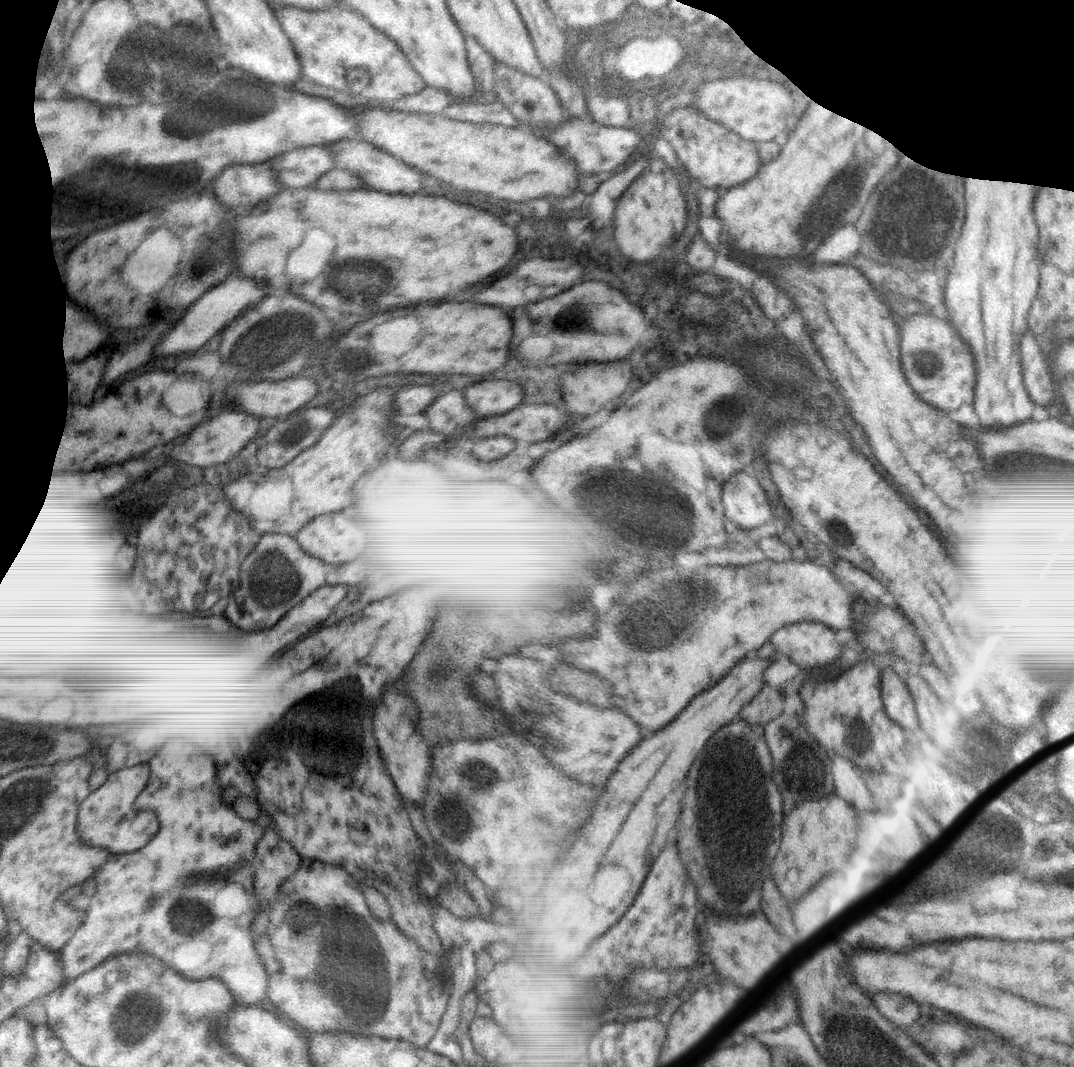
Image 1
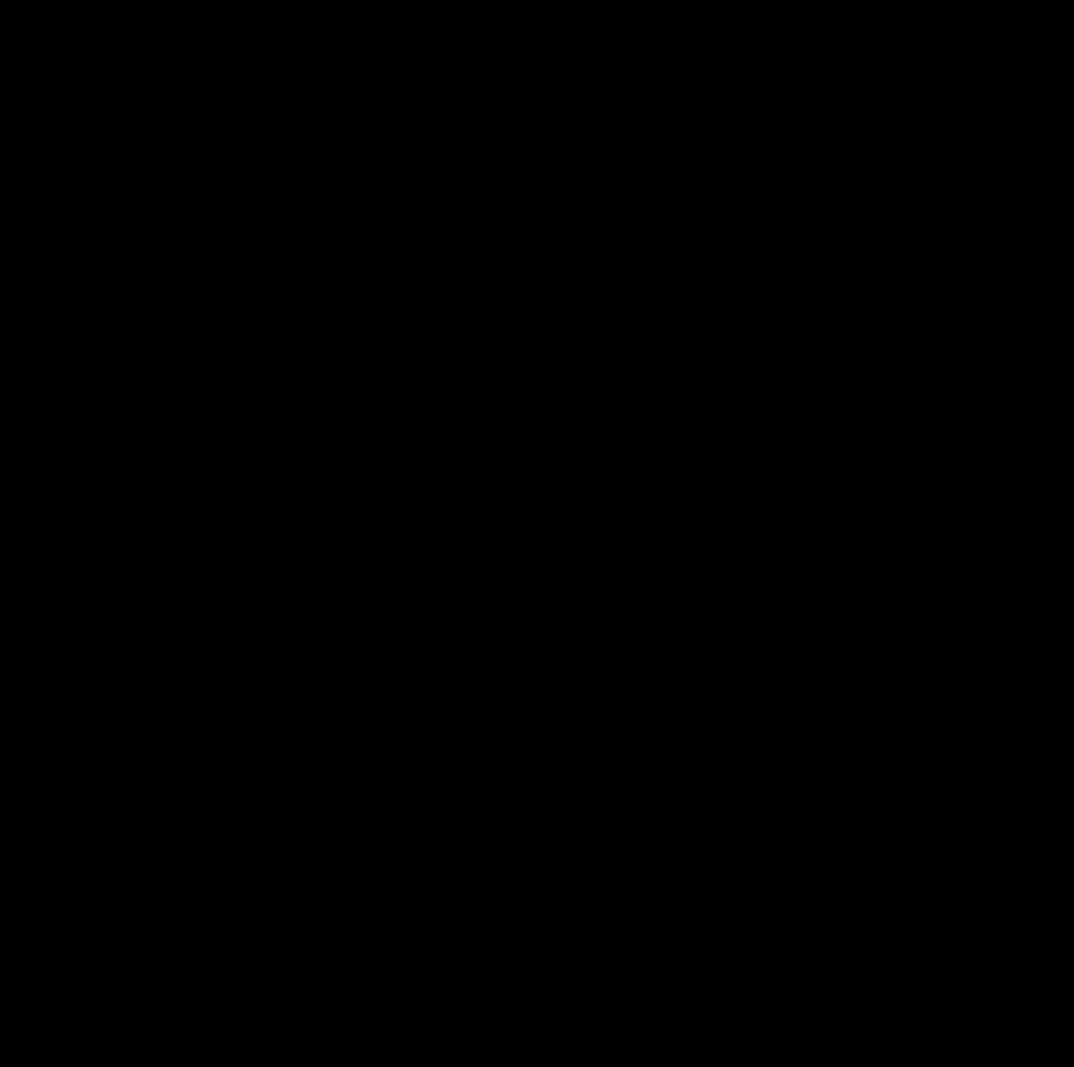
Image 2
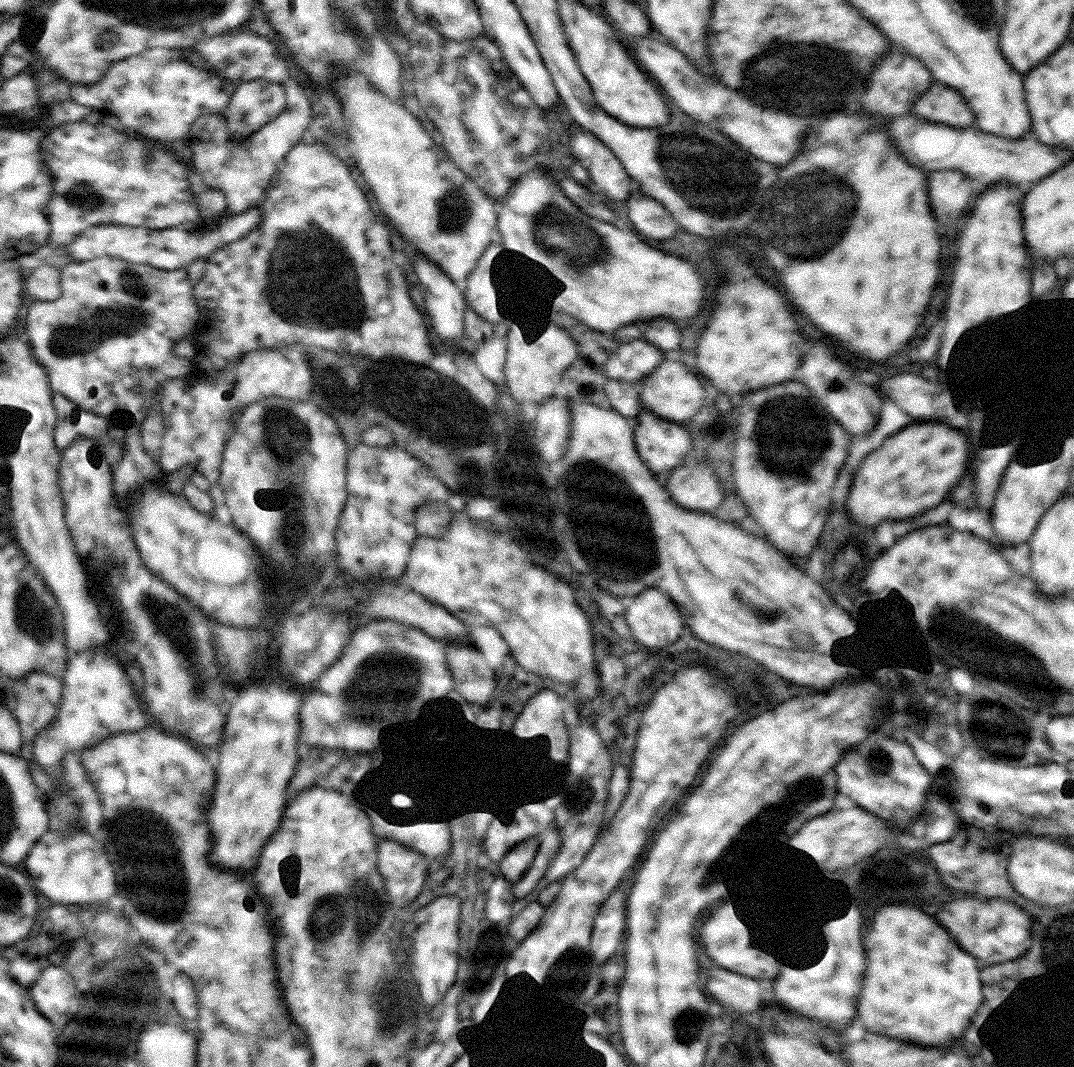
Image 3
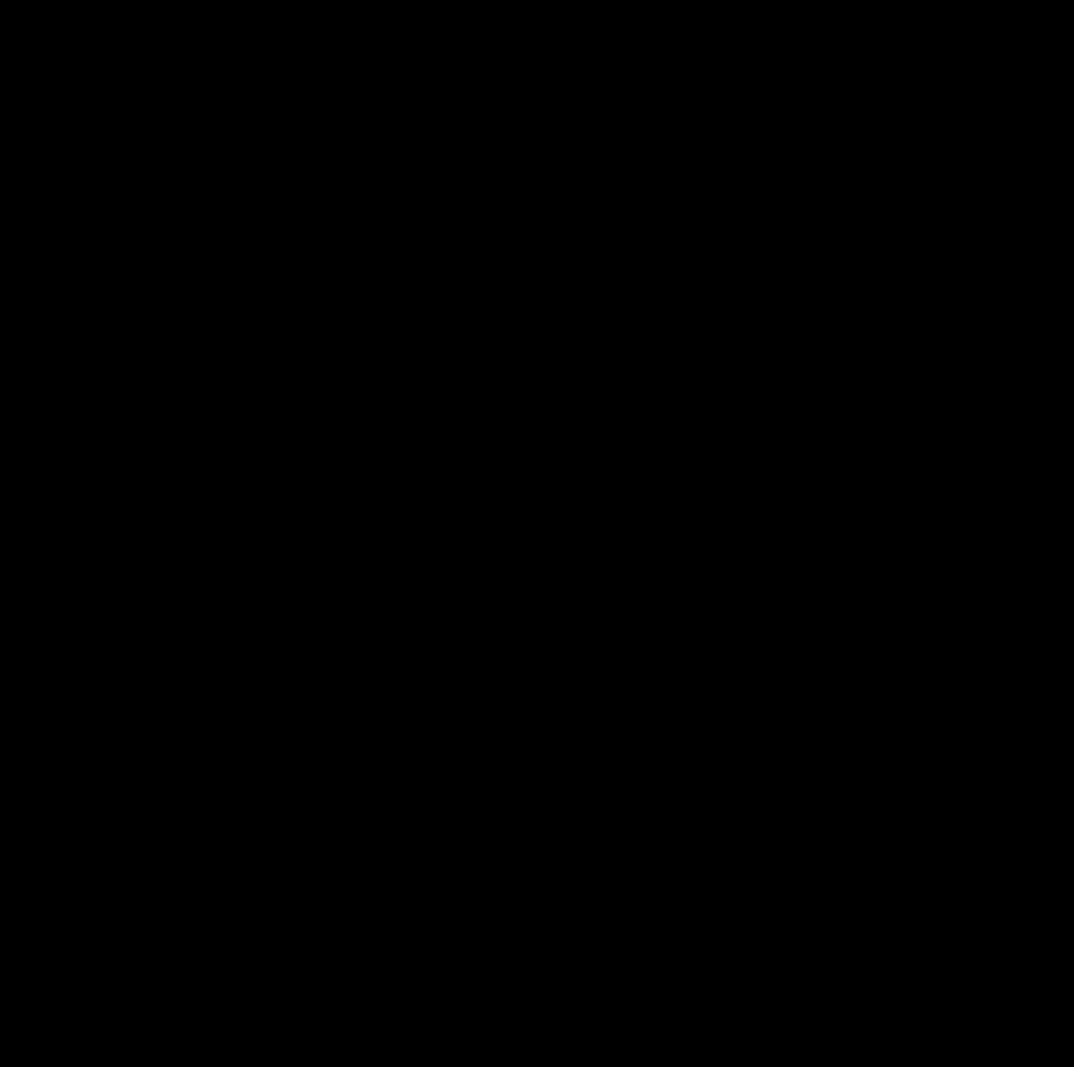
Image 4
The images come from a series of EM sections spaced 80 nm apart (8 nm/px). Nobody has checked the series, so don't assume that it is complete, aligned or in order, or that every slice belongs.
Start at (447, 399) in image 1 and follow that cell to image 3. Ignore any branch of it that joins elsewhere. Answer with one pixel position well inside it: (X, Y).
(638, 358)

